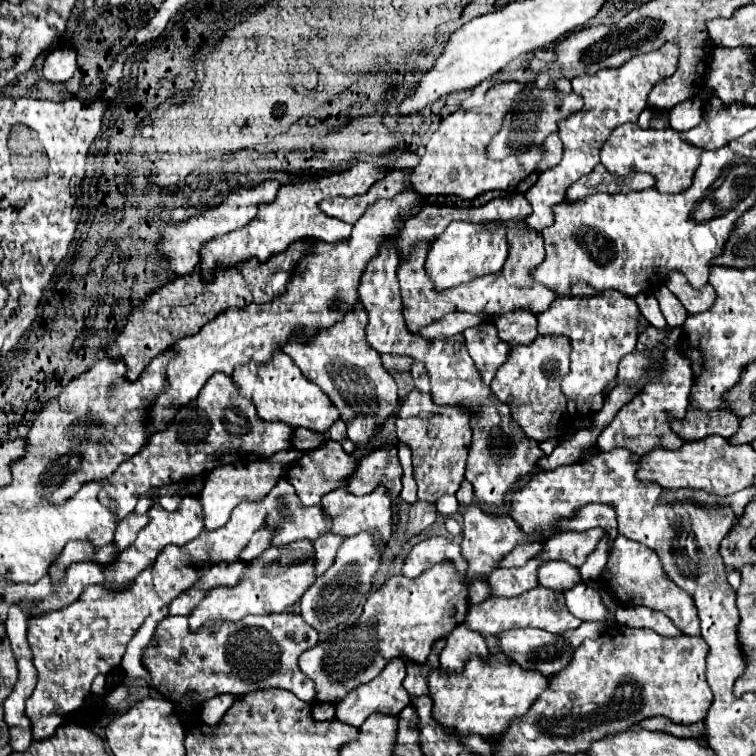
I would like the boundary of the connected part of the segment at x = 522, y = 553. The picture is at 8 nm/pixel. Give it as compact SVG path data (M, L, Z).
M518 544L516 548L512 548L512 552L508 552L508 556L504 556L504 560L500 560L500 566L524 566L530 558L534 558L534 554L538 554L538 544Z

